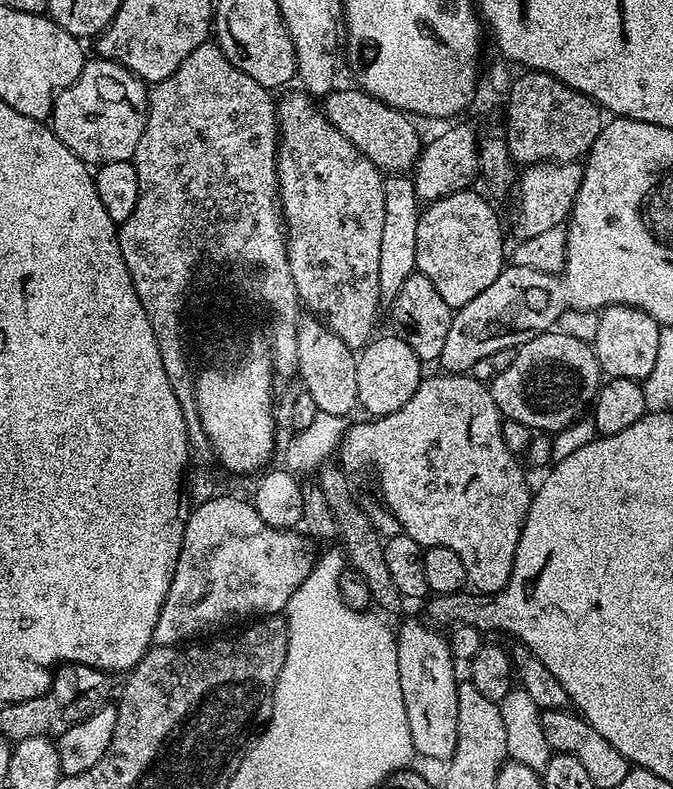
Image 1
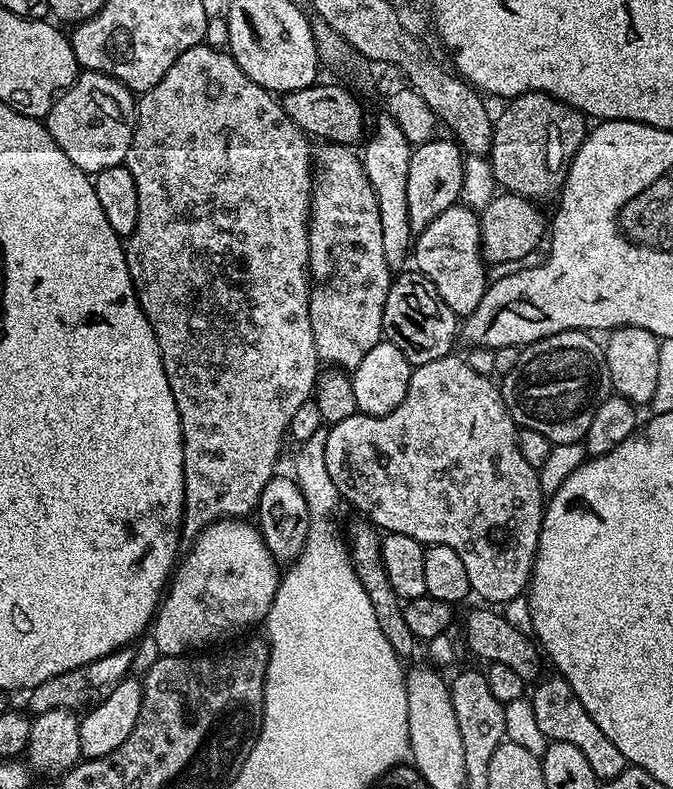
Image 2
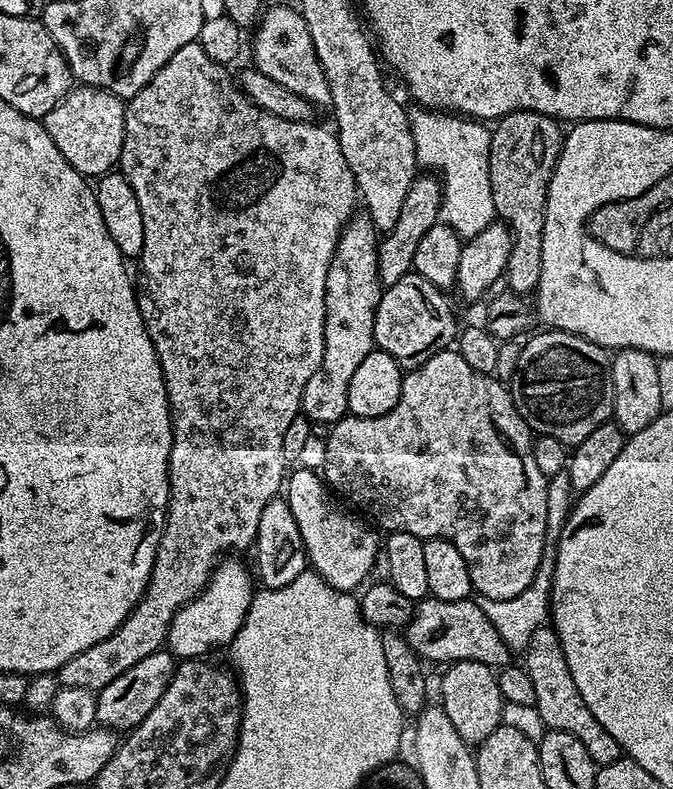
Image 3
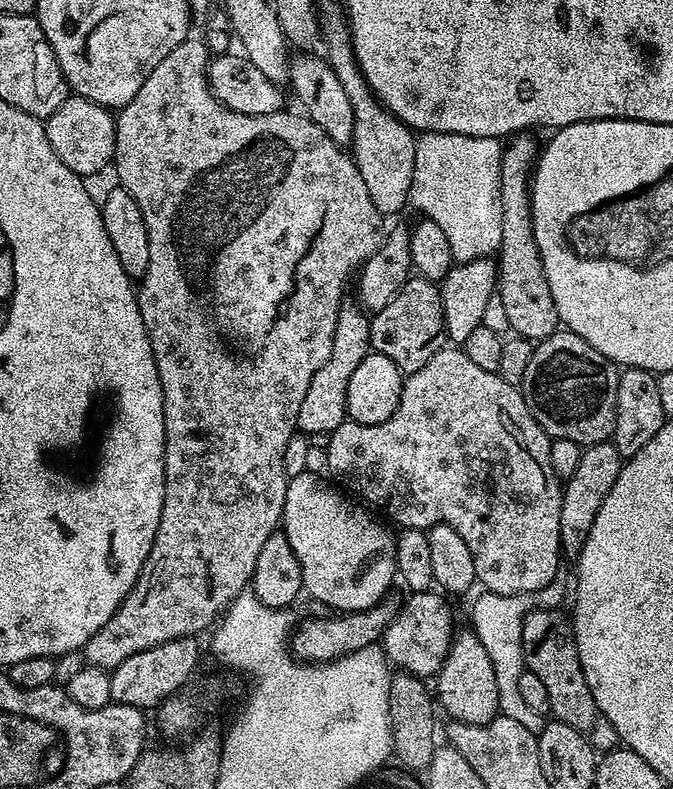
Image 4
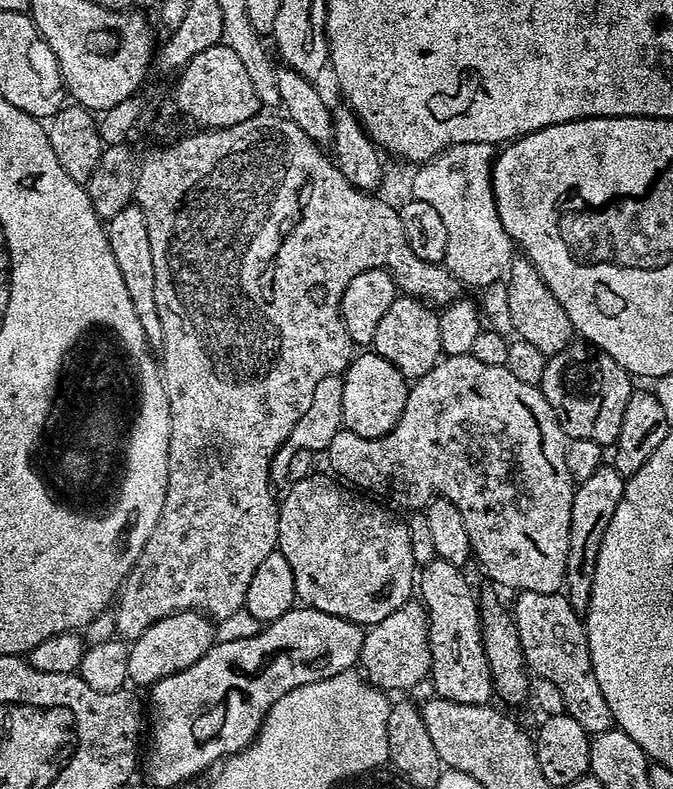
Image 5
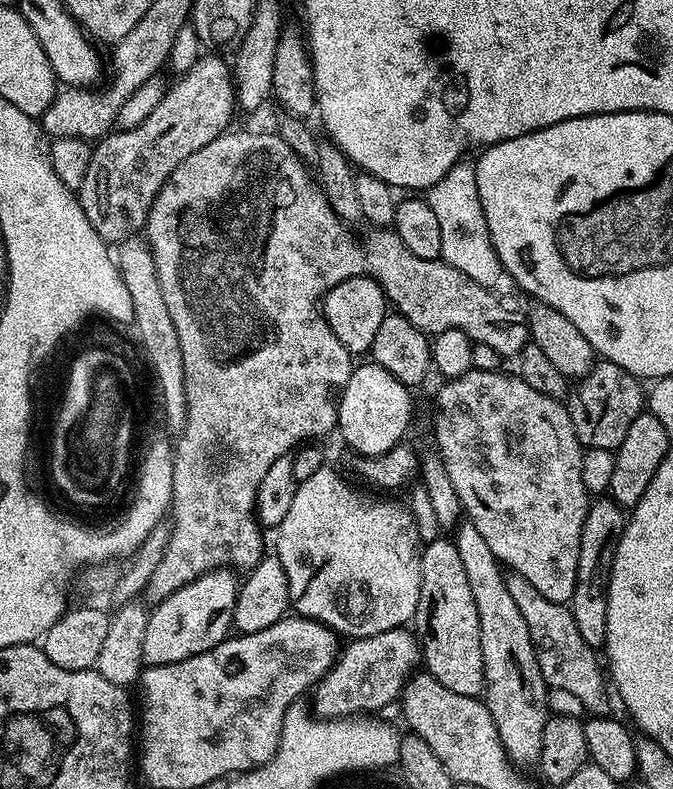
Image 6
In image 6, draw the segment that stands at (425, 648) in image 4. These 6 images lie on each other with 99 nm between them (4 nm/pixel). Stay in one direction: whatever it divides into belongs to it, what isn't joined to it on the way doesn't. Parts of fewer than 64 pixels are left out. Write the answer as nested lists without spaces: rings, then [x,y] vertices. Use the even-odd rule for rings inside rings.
[[[405,627],[352,640],[349,645],[341,651],[332,669],[315,687],[316,702],[322,711],[319,713],[323,715],[331,715],[333,708],[348,710],[350,714],[362,714],[364,710],[378,710],[395,699],[397,701],[422,658],[417,637]]]

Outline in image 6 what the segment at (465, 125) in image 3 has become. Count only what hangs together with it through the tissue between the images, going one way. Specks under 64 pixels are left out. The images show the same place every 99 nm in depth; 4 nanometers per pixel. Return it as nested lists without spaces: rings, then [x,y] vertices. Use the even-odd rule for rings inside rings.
[[[461,162],[453,167],[435,187],[429,189],[426,198],[437,215],[438,226],[441,227],[441,257],[445,263],[462,271],[483,288],[506,298],[511,291],[515,291],[515,280],[502,266],[493,248],[489,227],[486,226],[485,212],[482,210],[481,199],[478,198],[476,169],[473,165],[466,164]]]

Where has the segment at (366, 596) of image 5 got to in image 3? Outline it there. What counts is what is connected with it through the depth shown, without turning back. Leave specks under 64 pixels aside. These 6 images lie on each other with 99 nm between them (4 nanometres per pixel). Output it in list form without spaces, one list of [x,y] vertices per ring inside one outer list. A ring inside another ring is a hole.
[[[300,468],[293,476],[291,473],[286,480],[286,499],[294,520],[298,522],[298,530],[302,530],[302,542],[311,571],[317,572],[339,592],[355,593],[356,587],[369,579],[367,576],[371,574],[376,560],[378,564],[378,557],[382,552],[378,536],[376,540],[375,534],[359,520],[361,517],[333,495],[319,471],[311,472],[308,468]]]

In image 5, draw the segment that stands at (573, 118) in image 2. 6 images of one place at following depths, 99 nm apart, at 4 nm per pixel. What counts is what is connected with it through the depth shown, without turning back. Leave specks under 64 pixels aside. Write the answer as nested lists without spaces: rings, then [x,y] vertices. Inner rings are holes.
[[[526,258],[513,259],[506,277],[508,293],[504,300],[508,303],[508,320],[519,339],[530,342],[540,350],[545,358],[558,354],[574,340],[574,329],[566,310],[554,298],[550,286],[542,278],[542,274]]]

